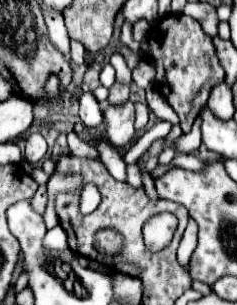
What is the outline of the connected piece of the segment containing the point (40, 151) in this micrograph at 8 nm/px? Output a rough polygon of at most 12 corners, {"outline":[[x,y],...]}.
{"outline":[[31,133],[25,159],[35,165],[47,155],[47,141]]}

